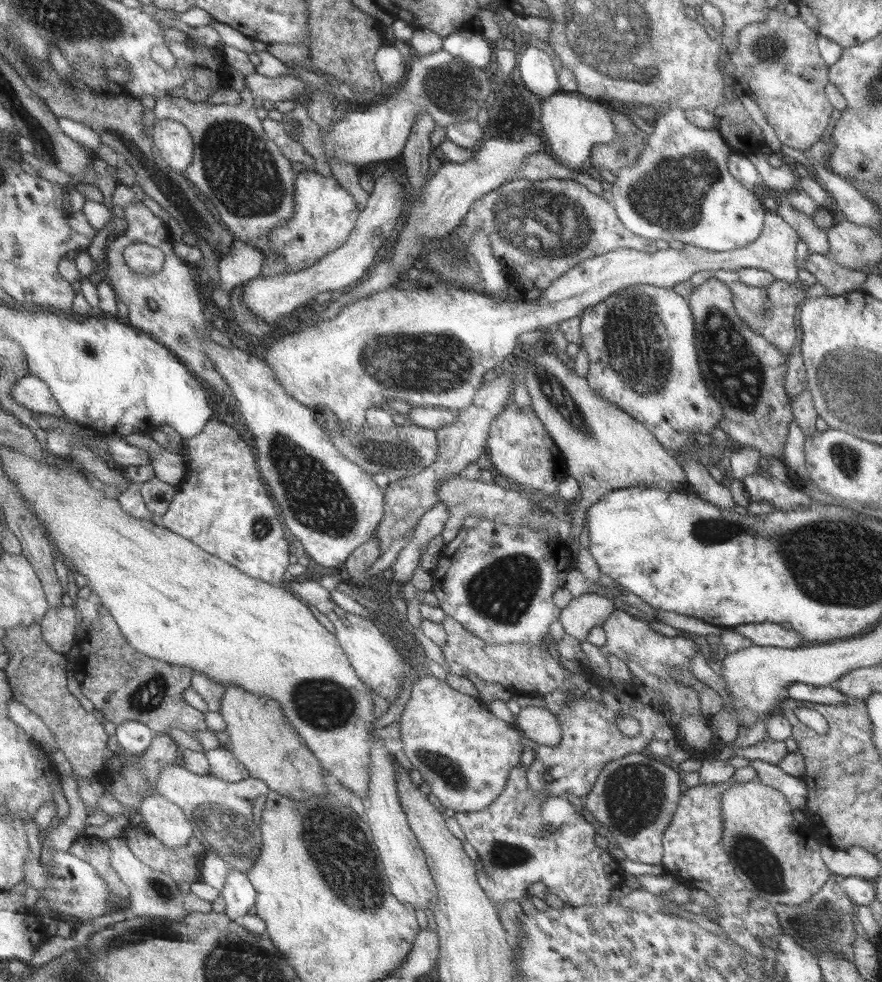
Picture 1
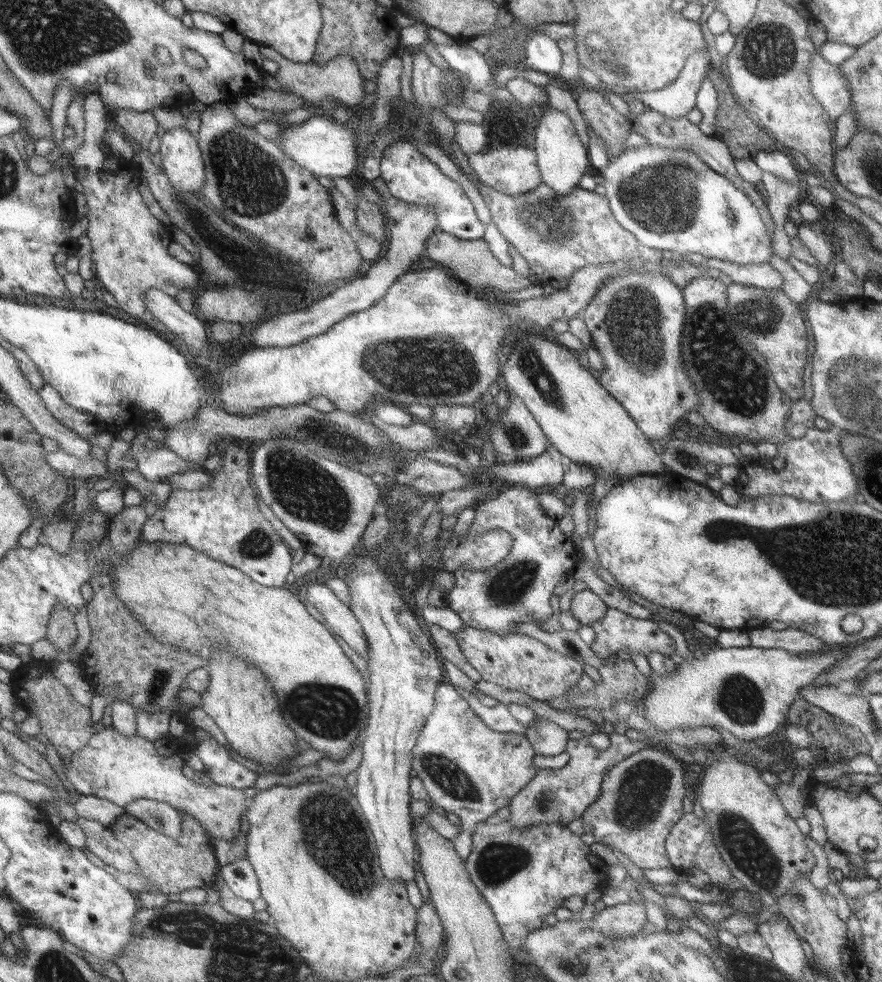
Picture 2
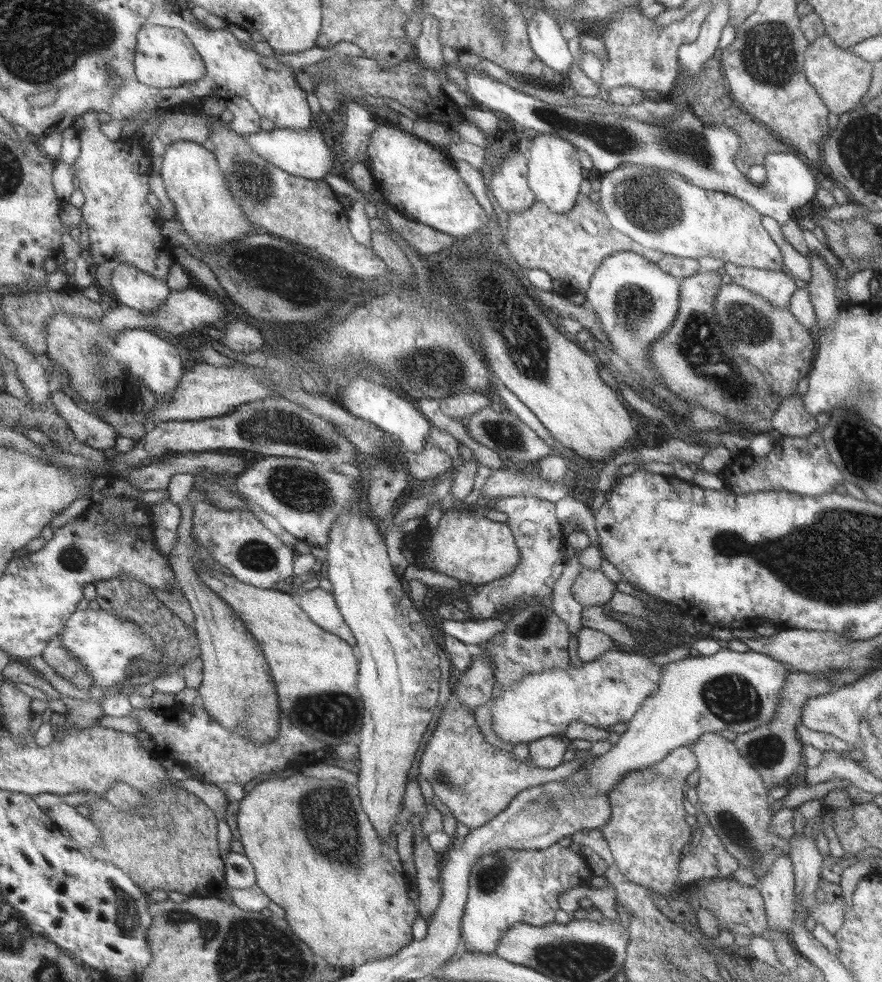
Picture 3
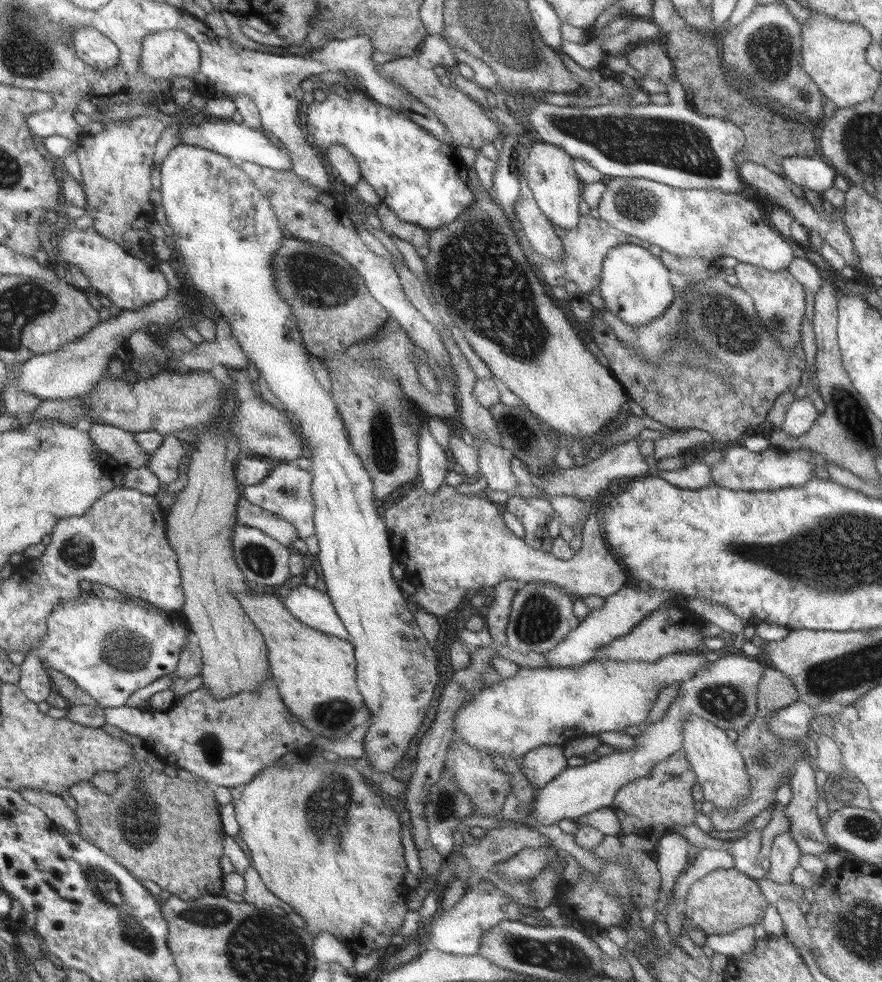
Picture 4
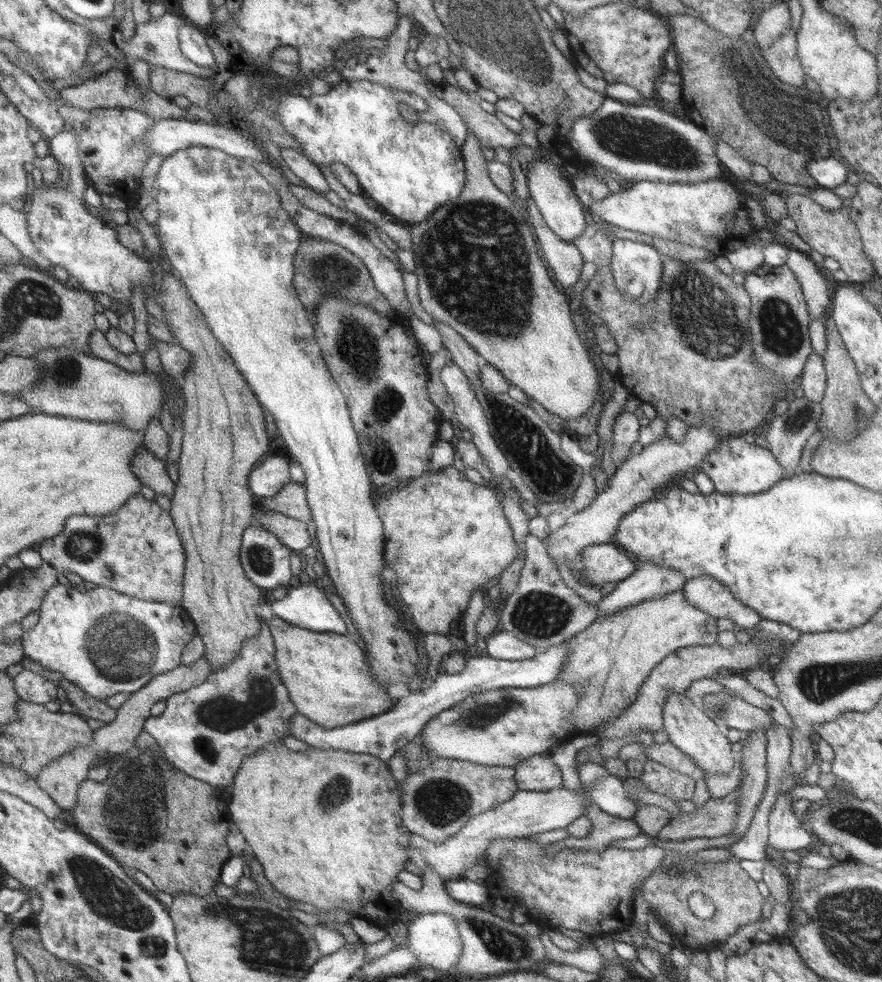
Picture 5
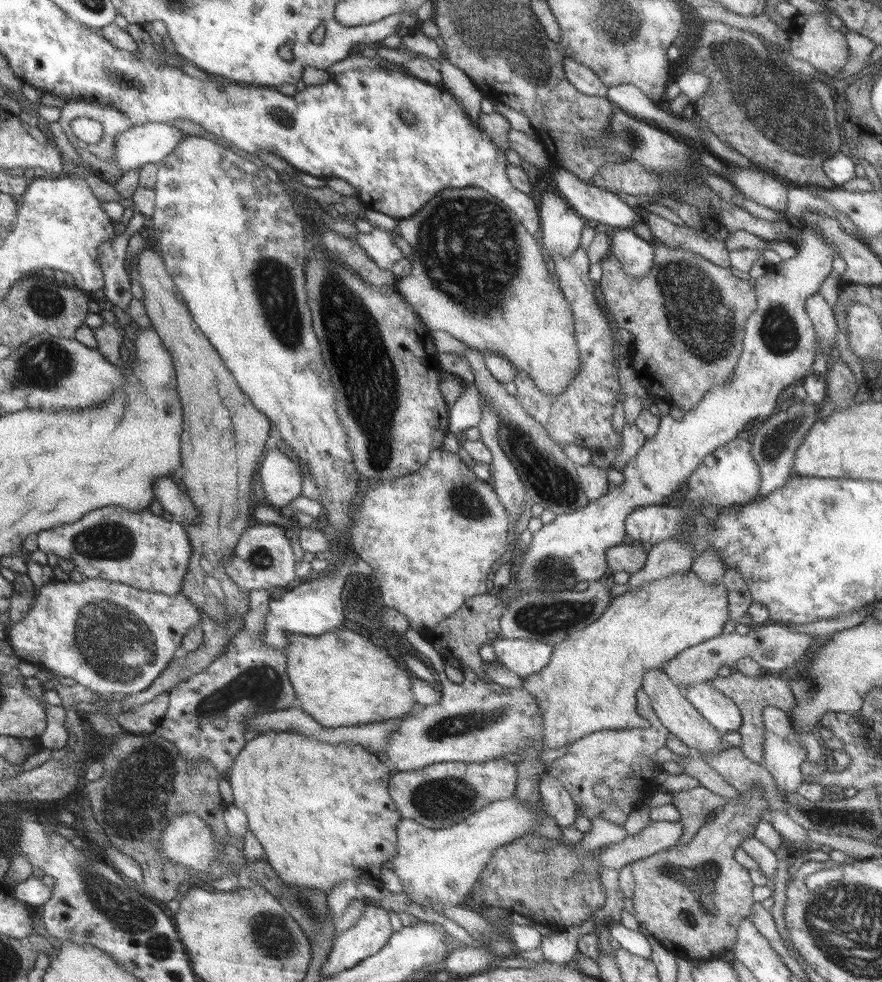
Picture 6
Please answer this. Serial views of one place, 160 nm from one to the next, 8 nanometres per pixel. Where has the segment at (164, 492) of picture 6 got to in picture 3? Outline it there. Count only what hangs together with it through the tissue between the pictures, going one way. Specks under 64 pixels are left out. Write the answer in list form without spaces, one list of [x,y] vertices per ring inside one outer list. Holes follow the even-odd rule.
[[[51,392],[49,403],[56,406],[58,415],[68,421],[68,427],[80,443],[104,452],[114,449],[118,435],[115,428],[95,413],[83,410],[64,392]]]

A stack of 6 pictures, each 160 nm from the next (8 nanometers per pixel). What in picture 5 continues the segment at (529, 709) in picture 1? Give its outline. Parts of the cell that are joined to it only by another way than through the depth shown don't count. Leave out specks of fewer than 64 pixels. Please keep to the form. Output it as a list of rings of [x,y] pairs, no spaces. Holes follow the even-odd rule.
[[[534,755],[515,766],[515,781],[520,790],[549,791],[563,786],[563,773],[550,757]]]

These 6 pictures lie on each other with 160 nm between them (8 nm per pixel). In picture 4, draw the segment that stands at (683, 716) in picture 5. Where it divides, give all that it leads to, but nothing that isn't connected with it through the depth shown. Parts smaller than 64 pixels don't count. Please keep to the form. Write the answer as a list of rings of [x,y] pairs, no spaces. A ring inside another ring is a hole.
[[[691,714],[683,726],[682,750],[692,763],[695,773],[699,775],[697,784],[702,787],[705,800],[712,802],[715,810],[731,810],[737,804],[741,804],[751,794],[749,789],[751,780],[738,744],[726,735],[726,730],[722,730],[715,723],[708,722],[696,714]]]

